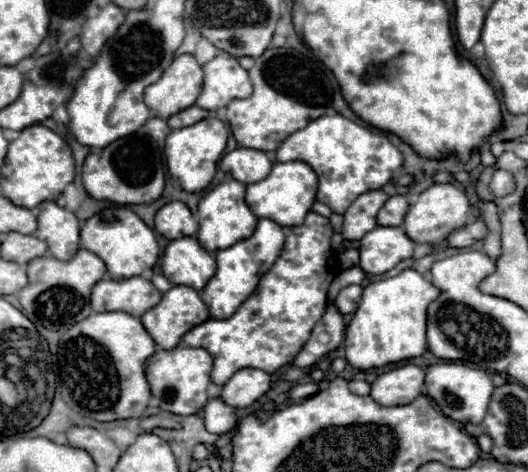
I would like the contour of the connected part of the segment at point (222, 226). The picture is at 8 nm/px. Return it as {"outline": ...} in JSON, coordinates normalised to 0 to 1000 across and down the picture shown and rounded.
{"outline":[[[432,377],[428,386],[405,394],[375,432],[375,470],[379,470],[379,453],[383,453],[383,504],[379,504],[379,487],[371,496],[371,508],[383,508],[383,525],[394,534],[413,534],[417,525],[436,525],[439,517],[466,508],[470,500],[477,500],[489,462],[473,449],[470,432],[462,428],[462,411],[466,411],[466,394]]]}

